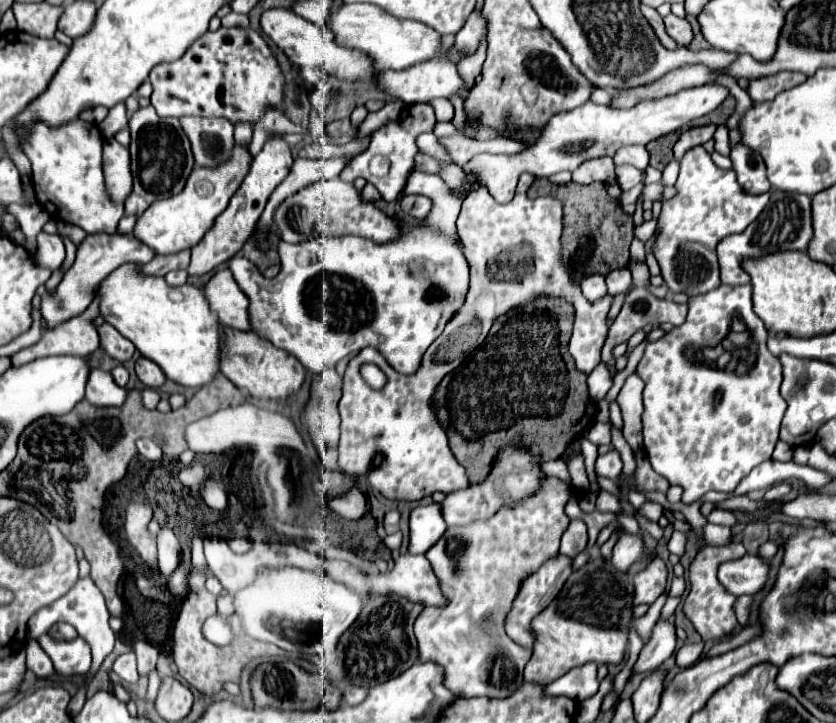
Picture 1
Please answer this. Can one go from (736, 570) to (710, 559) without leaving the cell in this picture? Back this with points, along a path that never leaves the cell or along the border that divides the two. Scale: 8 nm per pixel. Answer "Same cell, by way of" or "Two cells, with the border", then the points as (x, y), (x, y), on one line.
Two cells, with the border (738, 596), (731, 595), (725, 591), (725, 588), (718, 581), (717, 572), (722, 563), (739, 560), (746, 554)

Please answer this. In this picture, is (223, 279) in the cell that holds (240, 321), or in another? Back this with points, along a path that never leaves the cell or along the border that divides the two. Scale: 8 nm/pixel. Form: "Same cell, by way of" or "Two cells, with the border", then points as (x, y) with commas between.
Same cell, by way of (230, 309), (233, 294)

